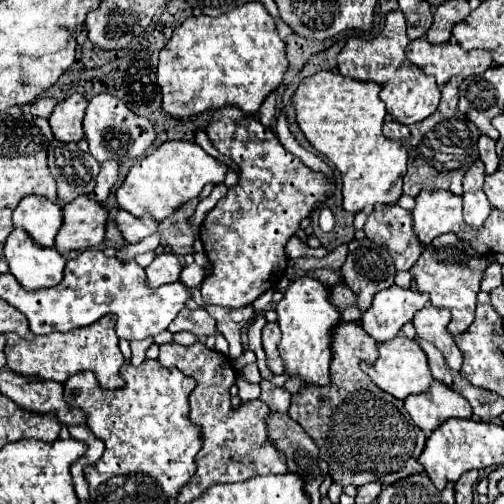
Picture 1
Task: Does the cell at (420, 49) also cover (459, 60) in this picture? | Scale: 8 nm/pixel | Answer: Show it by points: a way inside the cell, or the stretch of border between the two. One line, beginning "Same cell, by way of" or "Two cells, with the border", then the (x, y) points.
Same cell, by way of (439, 62)

